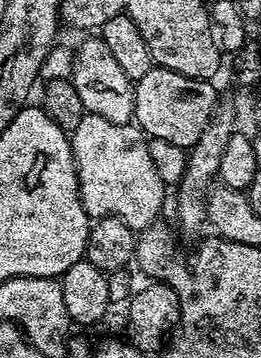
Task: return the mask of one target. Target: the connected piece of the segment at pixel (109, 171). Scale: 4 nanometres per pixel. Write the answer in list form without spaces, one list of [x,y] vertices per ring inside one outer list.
[[[85,113],[78,123],[78,128],[70,131],[72,155],[76,161],[76,175],[80,185],[80,199],[89,219],[123,218],[133,232],[147,231],[148,227],[157,225],[160,209],[164,206],[164,181],[158,176],[158,168],[154,168],[154,160],[150,158],[148,138],[143,130],[135,124],[114,124],[110,120],[102,120],[102,116]]]

